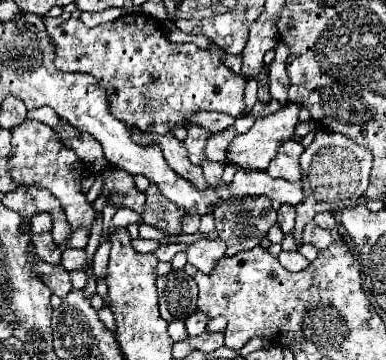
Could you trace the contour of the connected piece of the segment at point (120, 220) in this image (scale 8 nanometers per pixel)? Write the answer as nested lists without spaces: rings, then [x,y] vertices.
[[[121,207],[121,209],[117,209],[117,213],[115,213],[115,217],[113,217],[113,221],[111,221],[111,233],[115,231],[115,229],[119,229],[119,227],[127,227],[131,221],[139,221],[139,215],[135,213],[135,211],[129,211],[127,207]]]

